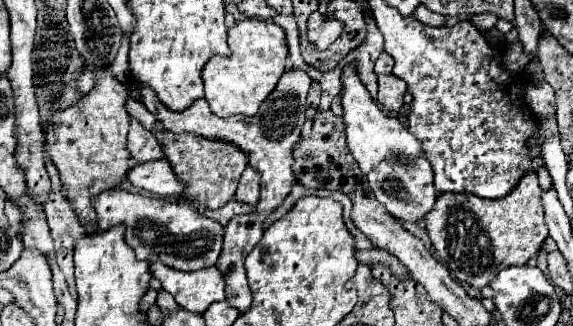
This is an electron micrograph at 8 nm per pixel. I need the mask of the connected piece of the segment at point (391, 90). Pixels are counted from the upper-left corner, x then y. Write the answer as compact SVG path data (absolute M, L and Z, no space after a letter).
M385 74L379 76L379 104L387 110L397 112L403 106L403 96L407 92L407 86L401 78L397 78L395 74Z

